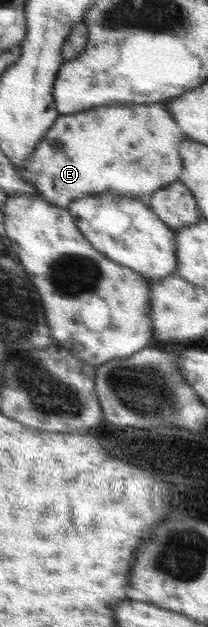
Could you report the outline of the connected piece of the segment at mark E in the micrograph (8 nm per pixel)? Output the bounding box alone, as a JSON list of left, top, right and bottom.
[19,103,189,208]

